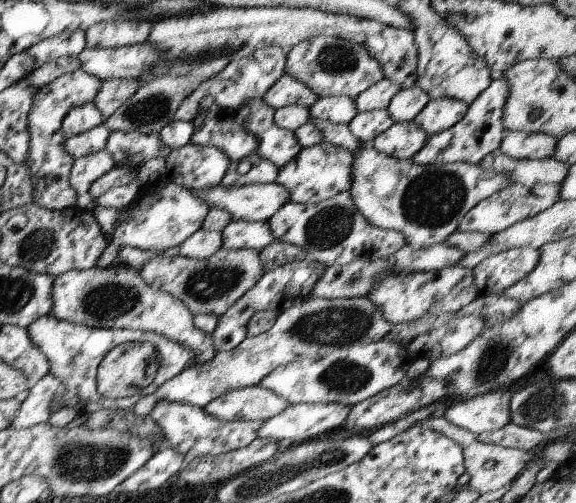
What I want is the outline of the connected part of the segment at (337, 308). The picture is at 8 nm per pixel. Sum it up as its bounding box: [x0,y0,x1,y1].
[127,297,392,419]

